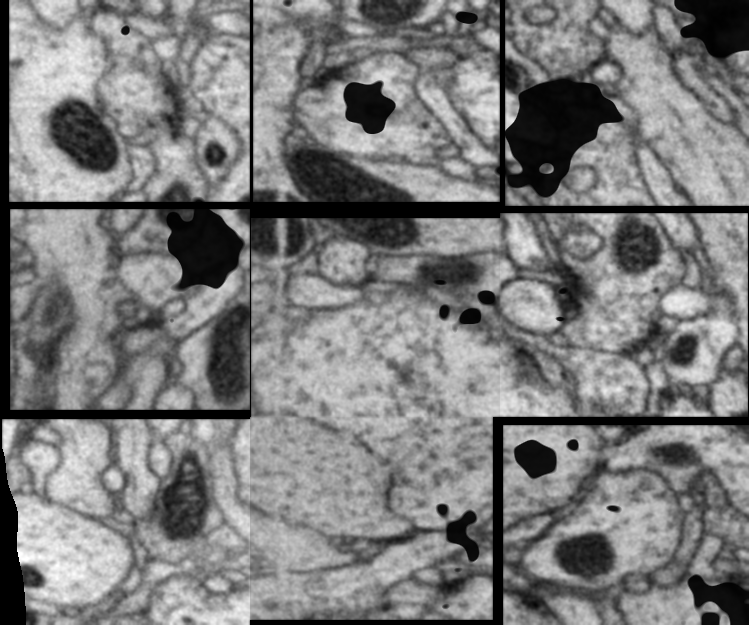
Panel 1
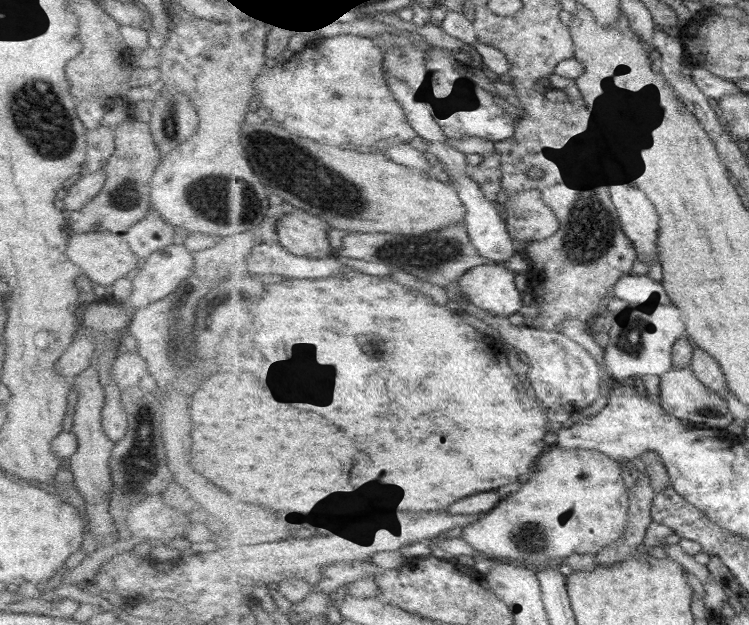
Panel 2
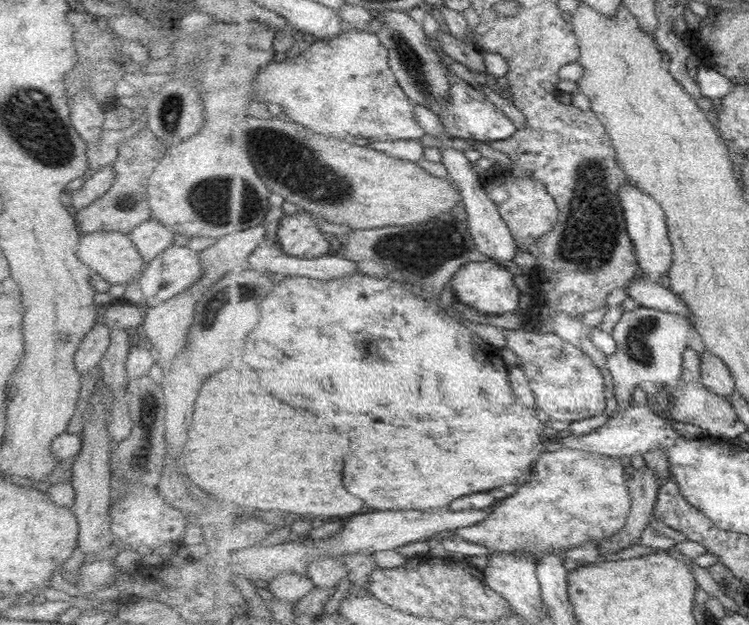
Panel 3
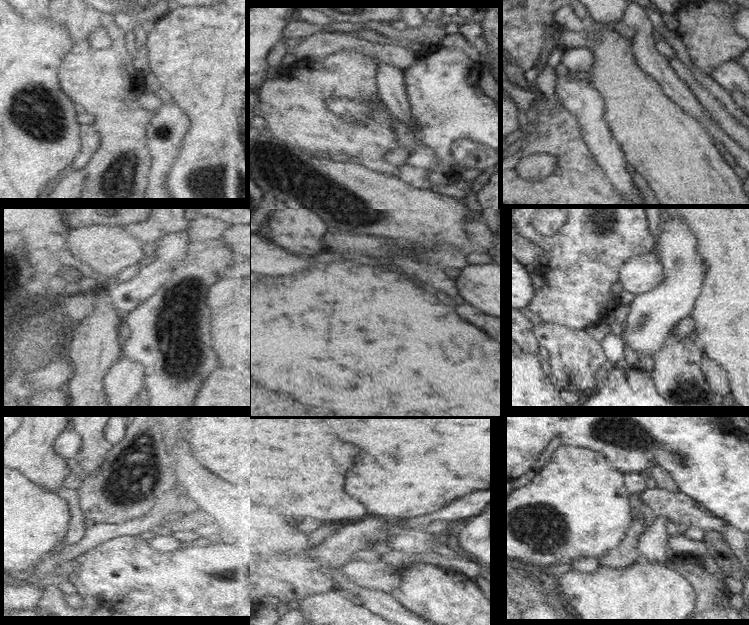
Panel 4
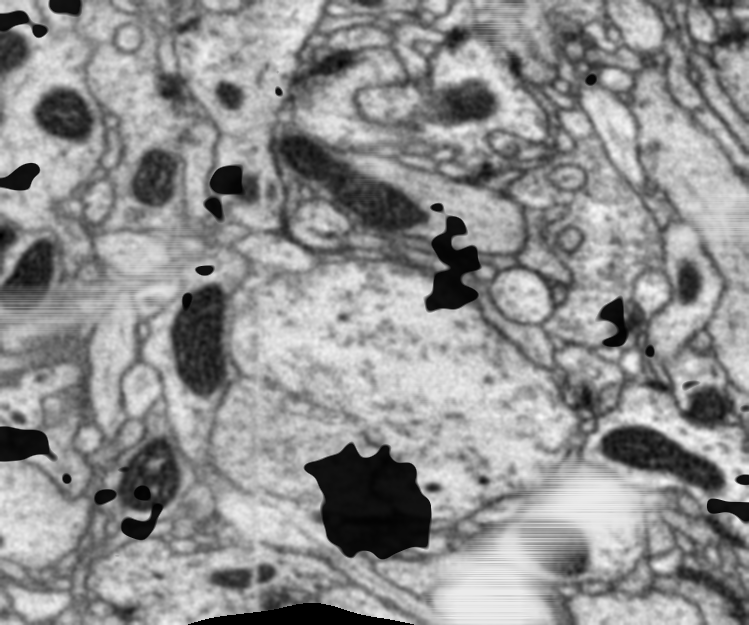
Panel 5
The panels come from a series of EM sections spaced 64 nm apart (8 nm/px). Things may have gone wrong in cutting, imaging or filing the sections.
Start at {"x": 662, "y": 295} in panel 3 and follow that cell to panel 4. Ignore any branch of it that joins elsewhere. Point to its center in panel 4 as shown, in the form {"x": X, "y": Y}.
{"x": 642, "y": 275}

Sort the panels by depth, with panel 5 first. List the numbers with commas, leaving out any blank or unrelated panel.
5, 4, 1, 2, 3

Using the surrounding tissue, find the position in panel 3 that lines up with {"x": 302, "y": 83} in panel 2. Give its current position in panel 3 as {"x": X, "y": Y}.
{"x": 312, "y": 78}

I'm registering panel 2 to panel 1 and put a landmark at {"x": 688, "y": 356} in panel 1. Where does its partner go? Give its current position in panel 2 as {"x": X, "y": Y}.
{"x": 635, "y": 342}

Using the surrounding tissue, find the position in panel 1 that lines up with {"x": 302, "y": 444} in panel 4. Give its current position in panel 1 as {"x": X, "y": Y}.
{"x": 344, "y": 465}

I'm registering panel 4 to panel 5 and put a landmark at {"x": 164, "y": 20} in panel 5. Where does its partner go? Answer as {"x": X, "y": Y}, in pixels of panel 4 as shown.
{"x": 132, "y": 15}

